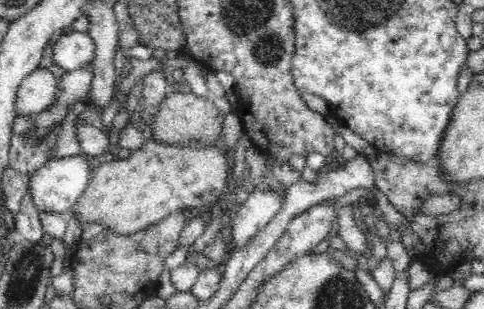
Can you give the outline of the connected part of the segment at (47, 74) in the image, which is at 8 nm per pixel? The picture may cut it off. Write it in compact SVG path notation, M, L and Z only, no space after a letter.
M38 67L20 84L16 100L16 117L39 114L59 94L58 80L48 69Z

